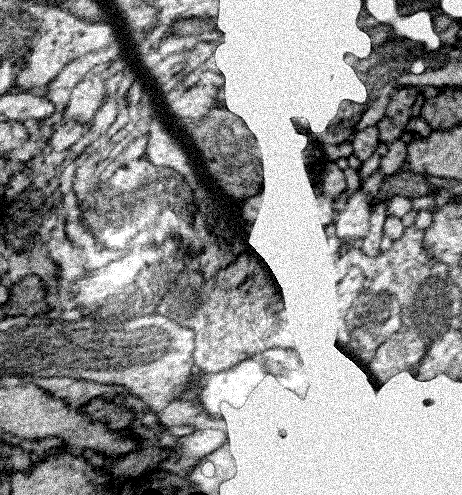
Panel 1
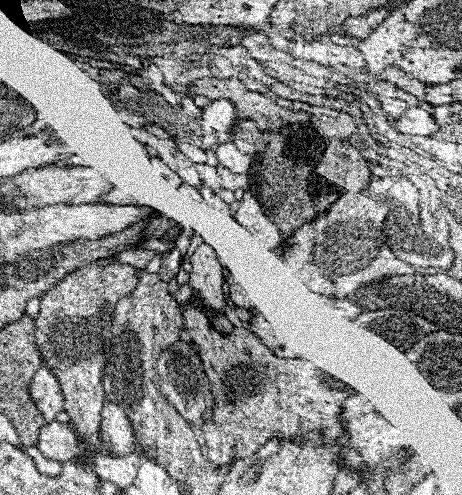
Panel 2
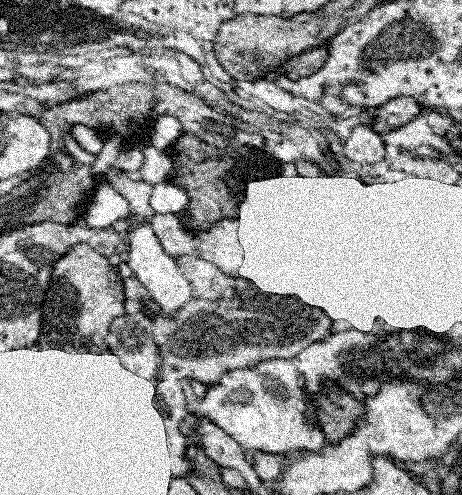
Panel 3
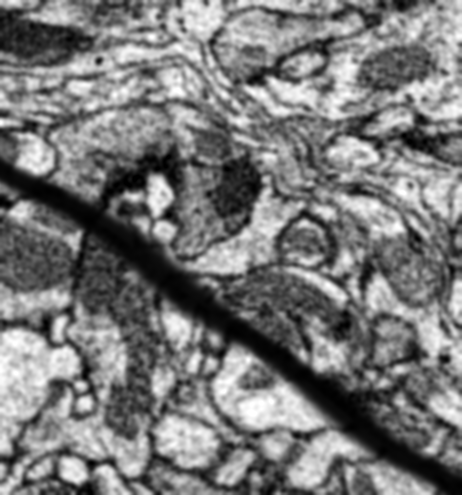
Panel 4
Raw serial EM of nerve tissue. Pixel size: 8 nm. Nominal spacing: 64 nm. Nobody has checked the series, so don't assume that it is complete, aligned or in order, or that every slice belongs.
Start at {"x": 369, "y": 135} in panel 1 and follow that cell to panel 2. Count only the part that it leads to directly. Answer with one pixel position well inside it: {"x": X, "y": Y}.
{"x": 208, "y": 174}

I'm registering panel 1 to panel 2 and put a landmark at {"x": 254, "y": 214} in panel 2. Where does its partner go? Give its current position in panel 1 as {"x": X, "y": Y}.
{"x": 329, "y": 185}

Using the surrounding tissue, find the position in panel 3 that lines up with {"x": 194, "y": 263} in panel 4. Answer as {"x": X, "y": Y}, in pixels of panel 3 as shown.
{"x": 196, "y": 239}

